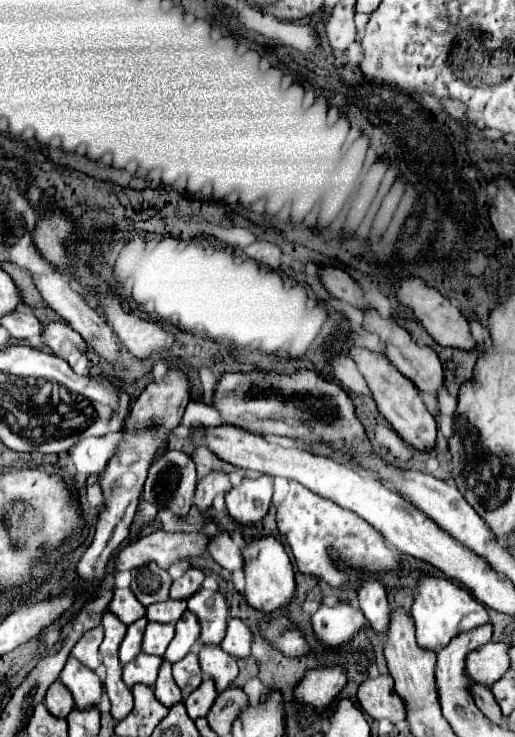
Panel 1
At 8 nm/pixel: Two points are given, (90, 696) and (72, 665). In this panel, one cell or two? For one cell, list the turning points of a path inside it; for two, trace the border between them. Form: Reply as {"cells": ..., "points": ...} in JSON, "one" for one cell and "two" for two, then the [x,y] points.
{"cells":"one","points":[[89,687],[70,680]]}

